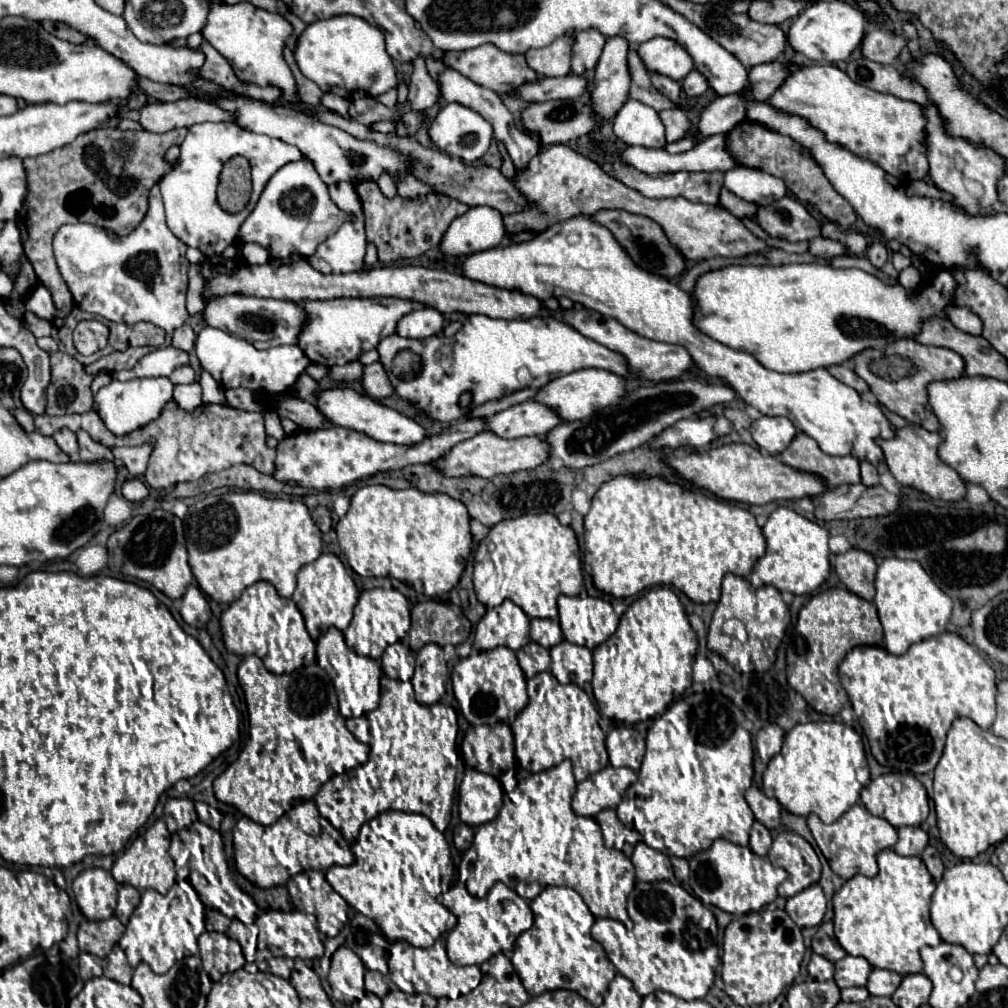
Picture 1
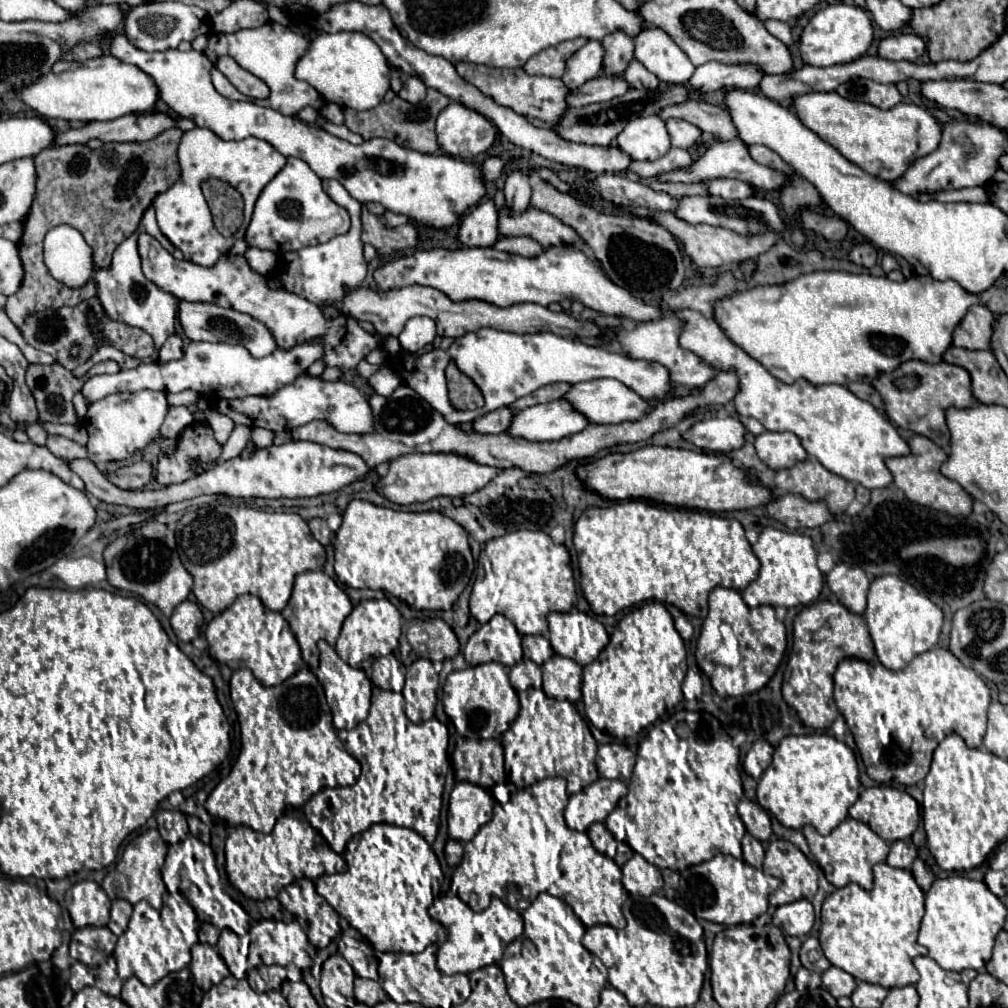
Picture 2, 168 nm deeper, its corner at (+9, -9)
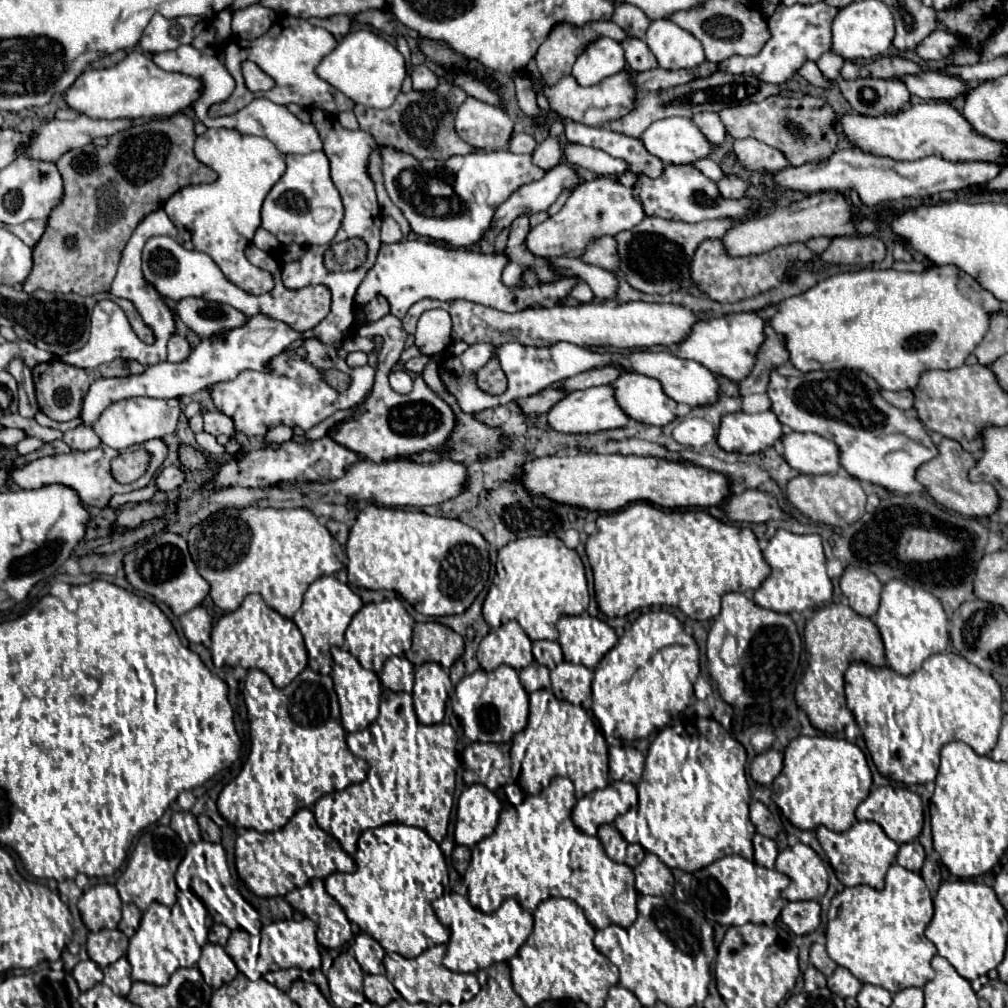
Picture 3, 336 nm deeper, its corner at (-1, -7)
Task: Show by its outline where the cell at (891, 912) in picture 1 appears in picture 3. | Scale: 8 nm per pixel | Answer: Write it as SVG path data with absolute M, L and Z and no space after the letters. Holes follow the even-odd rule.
M893 864L883 890L853 886L833 896L827 912L827 954L863 984L881 986L891 994L909 986L921 988L935 978L931 958L937 954L937 948L923 934L931 918L933 900L923 878Z

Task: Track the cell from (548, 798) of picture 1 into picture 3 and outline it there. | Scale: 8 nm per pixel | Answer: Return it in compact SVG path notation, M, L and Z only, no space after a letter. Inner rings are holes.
M553 778L549 788L539 792L537 796L527 796L523 804L506 805L499 816L499 824L495 832L483 842L473 846L471 864L463 875L463 882L467 885L467 897L471 906L491 914L495 912L505 898L515 898L523 908L535 910L541 900L551 896L561 896L577 902L585 912L589 924L595 930L607 928L611 924L629 928L637 918L637 890L635 890L635 876L627 864L617 864L607 858L599 838L587 836L577 830L571 822L571 810L577 798L573 792L573 782L569 778Z

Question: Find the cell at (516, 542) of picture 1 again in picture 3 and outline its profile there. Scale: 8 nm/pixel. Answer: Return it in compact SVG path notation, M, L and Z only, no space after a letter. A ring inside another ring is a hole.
M531 536L531 538L519 538L515 542L509 542L499 550L495 567L497 577L494 578L494 585L489 588L483 604L485 622L493 628L499 628L503 622L517 620L531 640L557 640L559 636L555 630L557 620L561 616L583 614L585 608L589 606L589 590L583 562L575 550L565 548L565 544L555 536L539 536L539 538Z

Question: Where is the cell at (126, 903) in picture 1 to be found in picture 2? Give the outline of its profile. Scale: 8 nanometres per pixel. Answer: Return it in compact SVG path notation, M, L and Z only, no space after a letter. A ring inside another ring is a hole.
M115 900L115 902L113 902L113 906L111 906L111 924L109 924L109 930L111 930L115 936L121 936L121 934L125 932L131 912L133 912L133 906L131 906L127 900Z

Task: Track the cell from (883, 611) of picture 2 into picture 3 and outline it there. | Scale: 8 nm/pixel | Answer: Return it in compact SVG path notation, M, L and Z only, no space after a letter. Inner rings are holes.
M891 580L889 584L883 586L881 606L873 622L877 624L883 644L885 644L887 666L903 676L919 670L921 664L931 654L943 652L949 644L949 632L947 632L949 620L941 602L933 594L917 586L907 586L901 580Z

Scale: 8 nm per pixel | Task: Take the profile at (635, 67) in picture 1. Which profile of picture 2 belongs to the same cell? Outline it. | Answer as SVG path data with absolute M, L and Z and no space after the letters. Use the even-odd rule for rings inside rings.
M685 100L685 104L671 104L669 108L663 108L657 116L661 120L667 120L667 118L687 120L687 122L695 124L697 128L719 136L721 140L737 138L737 130L735 130L735 126L731 122L729 112L725 108L713 106L709 102Z

